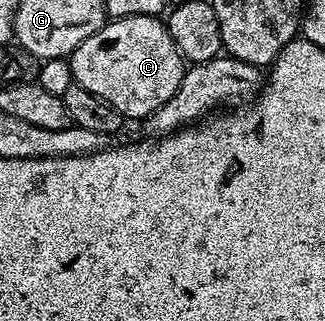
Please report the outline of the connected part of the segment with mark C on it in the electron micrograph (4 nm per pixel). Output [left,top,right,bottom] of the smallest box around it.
[69,16,185,122]

